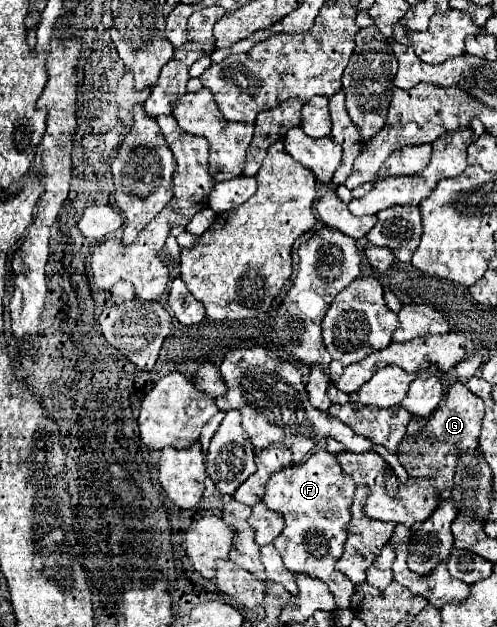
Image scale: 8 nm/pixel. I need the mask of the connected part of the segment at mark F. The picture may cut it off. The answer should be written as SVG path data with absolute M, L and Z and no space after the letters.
M315 451L307 461L275 473L271 481L267 481L263 497L263 503L269 509L285 517L285 529L273 541L283 557L285 567L291 573L307 573L321 579L331 589L337 607L349 607L351 593L355 591L355 585L349 581L349 577L335 567L347 539L353 493L355 485L351 477L341 473L335 457L329 451Z

